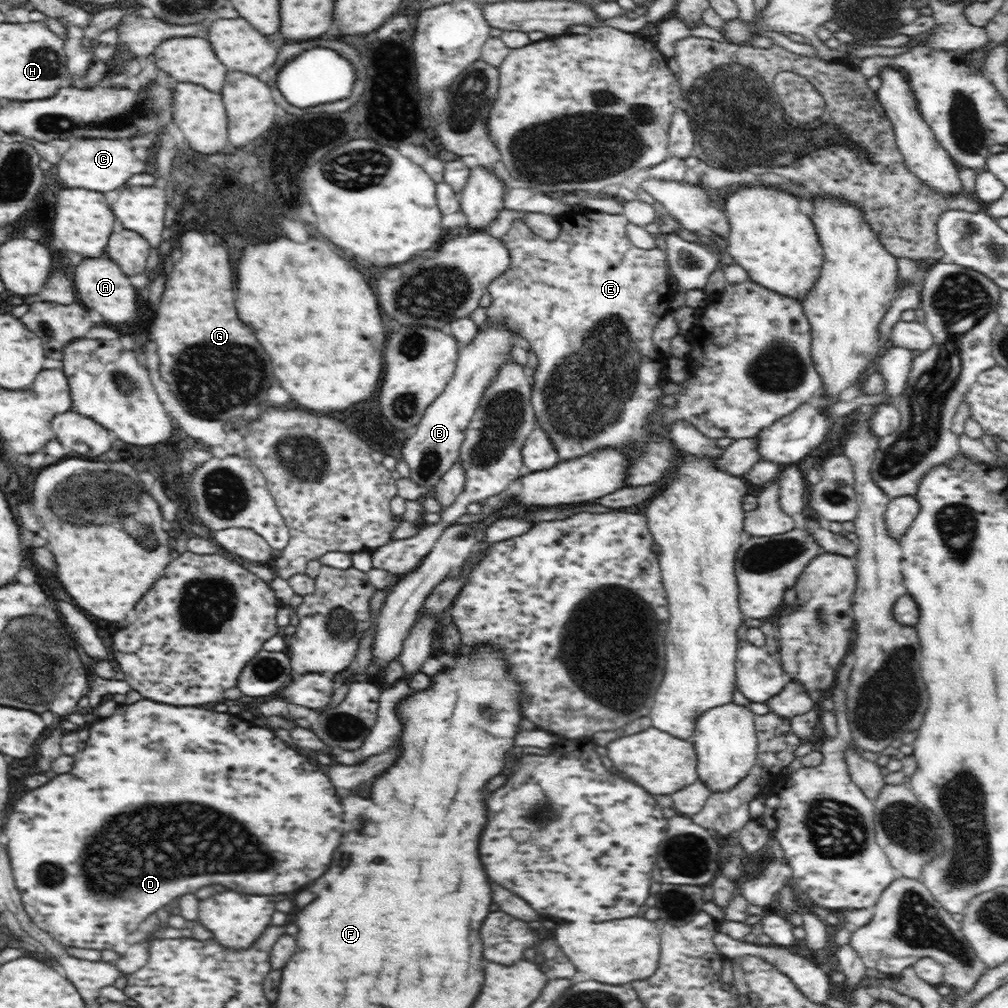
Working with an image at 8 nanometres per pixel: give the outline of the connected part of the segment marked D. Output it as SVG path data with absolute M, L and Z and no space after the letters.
M140 700L136 704L120 706L116 708L114 716L92 724L86 748L74 756L74 768L68 774L58 774L42 788L22 794L12 806L12 811L8 815L9 821L4 826L3 832L8 836L7 853L15 885L20 891L24 910L31 916L32 922L38 929L42 929L53 940L64 946L101 952L124 946L126 936L134 932L142 920L154 914L154 910L160 910L174 898L182 894L192 894L202 886L222 884L230 890L246 894L284 894L300 890L310 880L316 880L328 870L328 866L324 864L332 864L334 852L340 844L340 836L344 834L340 818L342 814L344 808L340 804L340 798L336 796L336 788L330 784L328 776L320 770L320 766L312 764L306 756L298 754L296 750L288 748L270 730L260 726L250 726L250 722L244 722L226 712L168 706L168 704L156 704L152 700Z

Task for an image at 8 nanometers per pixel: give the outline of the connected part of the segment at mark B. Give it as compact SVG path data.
M502 326L498 328L488 328L488 330L478 330L480 334L474 336L474 342L459 347L459 357L452 378L448 381L447 387L440 393L440 396L432 402L431 406L426 408L424 416L416 425L416 433L409 435L406 442L402 445L401 453L403 461L410 467L409 480L418 483L422 487L436 487L442 476L450 470L451 466L459 461L459 450L464 440L464 431L474 412L482 406L482 398L486 394L486 390L496 380L496 368L506 362L510 358L510 348L512 348L512 340L516 338L516 334L506 332Z

